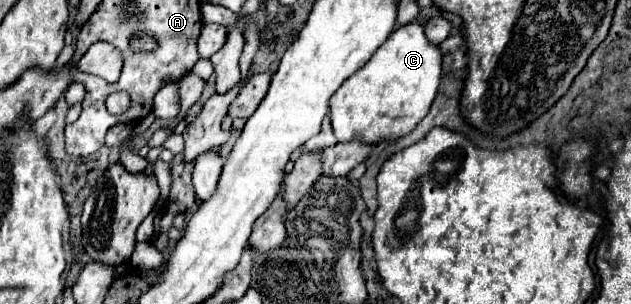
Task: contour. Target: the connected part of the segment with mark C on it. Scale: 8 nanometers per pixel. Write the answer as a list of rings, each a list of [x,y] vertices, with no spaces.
[[[419,22],[391,32],[373,58],[357,70],[331,96],[331,124],[337,142],[363,138],[365,142],[391,142],[409,134],[429,112],[441,84],[441,48],[427,40]]]

